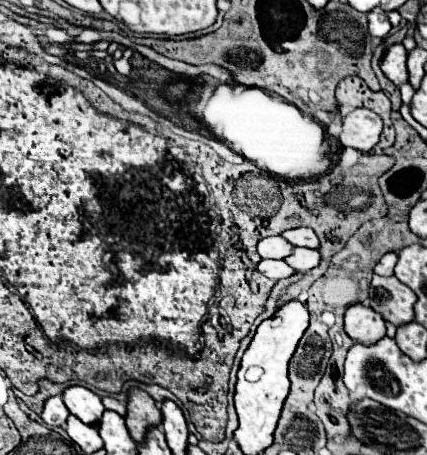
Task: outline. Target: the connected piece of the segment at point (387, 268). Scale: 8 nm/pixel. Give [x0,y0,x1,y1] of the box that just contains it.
[375,252,399,276]

